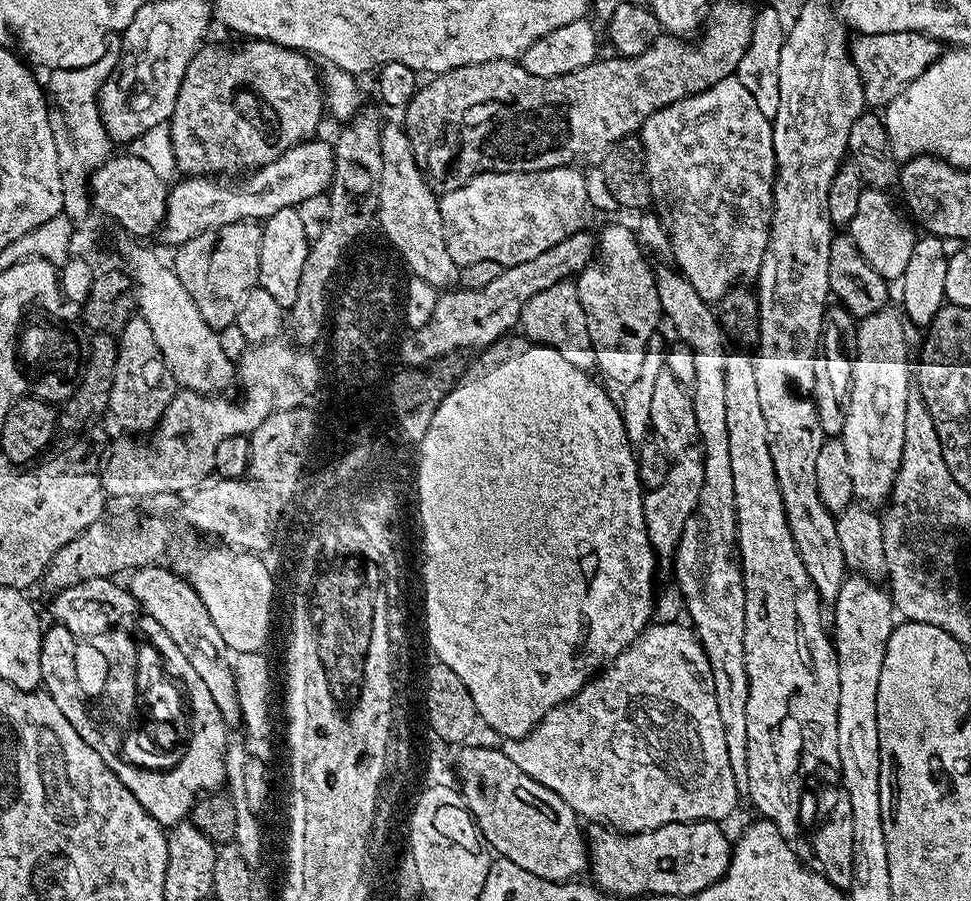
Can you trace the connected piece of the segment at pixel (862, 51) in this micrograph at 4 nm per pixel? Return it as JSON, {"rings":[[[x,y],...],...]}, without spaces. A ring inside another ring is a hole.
{"rings":[[[918,32],[870,33],[857,35],[850,51],[864,87],[864,103],[869,109],[883,110],[914,78],[918,78],[942,55],[942,44]]]}

